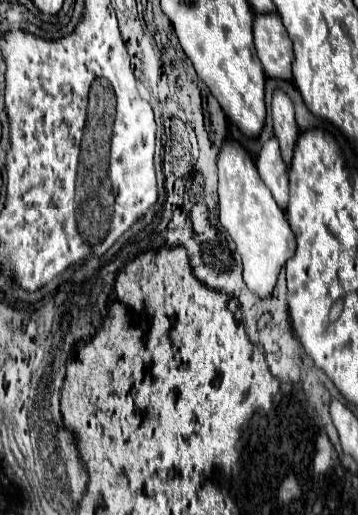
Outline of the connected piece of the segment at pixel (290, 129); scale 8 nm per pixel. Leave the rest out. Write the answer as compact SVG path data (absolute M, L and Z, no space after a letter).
M275 90L271 108L273 108L275 136L281 144L283 160L285 160L285 164L289 164L291 156L293 156L295 142L297 142L297 134L299 134L299 128L295 124L295 114L293 114L293 102L283 90Z

